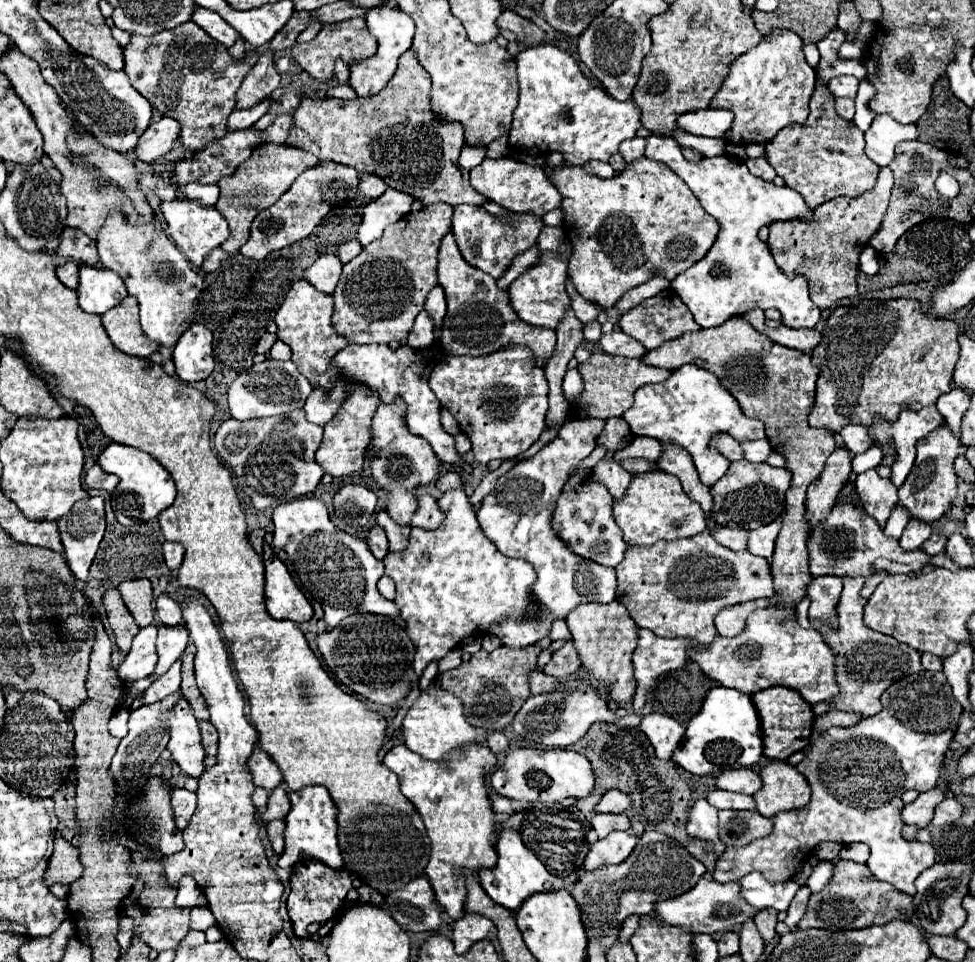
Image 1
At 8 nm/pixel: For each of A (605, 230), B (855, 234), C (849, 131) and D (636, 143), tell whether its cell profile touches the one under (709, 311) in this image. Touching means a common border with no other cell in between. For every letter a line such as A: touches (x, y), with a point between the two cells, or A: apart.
A: touches (698, 202)
B: touches (793, 276)
C: touches (795, 190)
D: touches (646, 146)

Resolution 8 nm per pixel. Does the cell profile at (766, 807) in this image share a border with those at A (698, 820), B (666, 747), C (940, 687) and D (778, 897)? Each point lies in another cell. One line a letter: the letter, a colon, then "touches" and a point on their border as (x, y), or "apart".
A: apart
B: apart
C: touches (810, 794)
D: apart

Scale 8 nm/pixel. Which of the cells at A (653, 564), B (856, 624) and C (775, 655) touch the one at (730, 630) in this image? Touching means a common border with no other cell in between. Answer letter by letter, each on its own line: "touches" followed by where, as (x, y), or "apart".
A: touches (734, 605)
B: apart
C: touches (746, 622)

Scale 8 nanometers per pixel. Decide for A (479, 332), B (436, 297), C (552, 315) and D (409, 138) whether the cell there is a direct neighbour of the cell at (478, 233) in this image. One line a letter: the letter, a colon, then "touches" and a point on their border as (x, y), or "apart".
A: touches (466, 260)
B: apart
C: touches (538, 235)
D: touches (468, 204)

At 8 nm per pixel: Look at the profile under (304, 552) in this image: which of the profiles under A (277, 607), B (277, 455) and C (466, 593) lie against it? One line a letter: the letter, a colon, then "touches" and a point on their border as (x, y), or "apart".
A: touches (301, 586)
B: touches (290, 500)
C: touches (397, 608)

